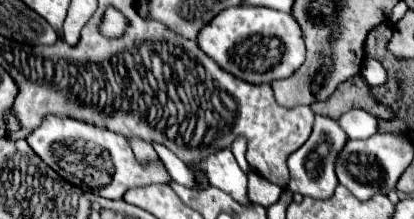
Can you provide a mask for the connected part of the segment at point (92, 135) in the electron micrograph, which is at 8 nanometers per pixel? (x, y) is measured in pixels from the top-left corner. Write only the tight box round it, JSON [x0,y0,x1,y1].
[26,115,170,199]

